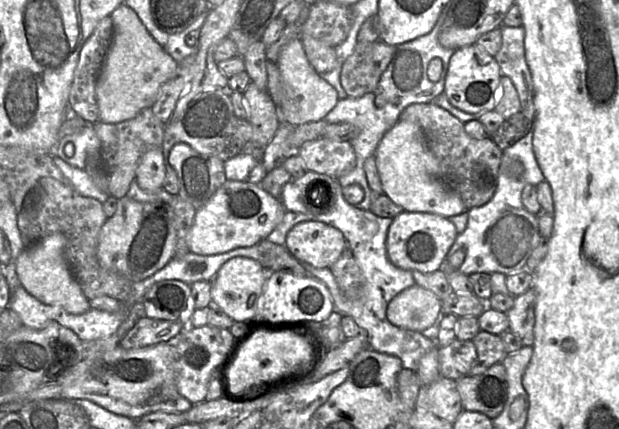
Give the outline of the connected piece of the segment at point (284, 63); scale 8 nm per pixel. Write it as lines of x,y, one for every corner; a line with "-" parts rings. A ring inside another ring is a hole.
300,37
292,39
281,49
277,65
288,94
288,100
278,109
279,123
299,126
324,120
325,116
336,106
339,98
336,90
309,63

